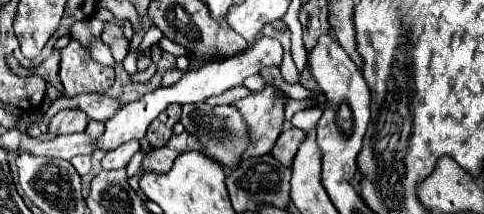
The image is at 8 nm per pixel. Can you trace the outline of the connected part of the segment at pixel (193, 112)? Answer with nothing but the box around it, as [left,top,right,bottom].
[180,103,246,169]

